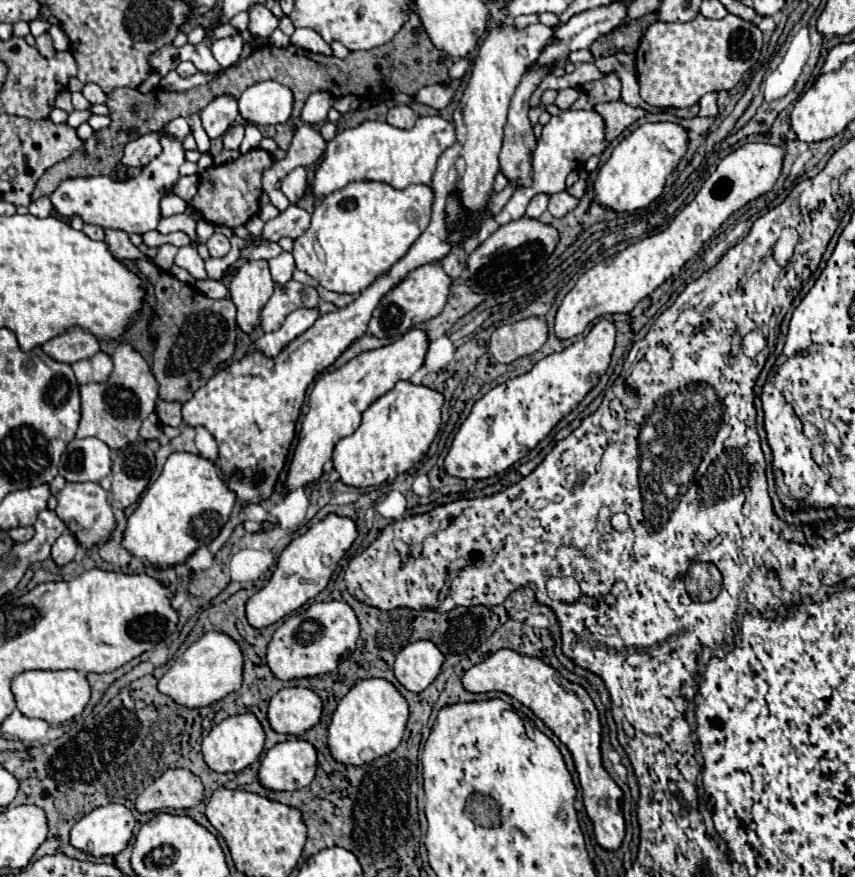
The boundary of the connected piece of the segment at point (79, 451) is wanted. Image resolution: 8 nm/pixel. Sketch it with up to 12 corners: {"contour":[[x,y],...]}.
{"contour":[[97,437],[73,439],[61,455],[67,481],[101,481],[111,449]]}

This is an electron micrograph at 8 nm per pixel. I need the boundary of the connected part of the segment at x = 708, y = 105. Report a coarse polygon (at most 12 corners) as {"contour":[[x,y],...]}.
{"contour":[[709,93],[699,101],[697,117],[717,115],[717,93]]}

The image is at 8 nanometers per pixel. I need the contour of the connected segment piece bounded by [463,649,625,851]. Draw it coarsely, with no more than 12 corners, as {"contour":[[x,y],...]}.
{"contour":[[501,649],[463,675],[469,693],[529,707],[573,755],[597,843],[625,837],[621,789],[601,765],[583,687]]}

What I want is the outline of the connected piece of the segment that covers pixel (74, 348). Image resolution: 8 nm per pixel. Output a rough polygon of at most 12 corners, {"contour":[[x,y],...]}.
{"contour":[[73,327],[43,345],[63,363],[99,353],[93,333]]}

